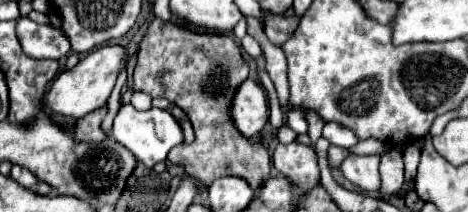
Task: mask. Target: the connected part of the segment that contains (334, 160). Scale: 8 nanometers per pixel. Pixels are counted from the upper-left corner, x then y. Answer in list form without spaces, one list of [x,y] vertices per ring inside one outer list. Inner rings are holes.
[[[331,146],[331,148],[329,148],[329,166],[331,166],[331,168],[339,168],[347,156],[349,156],[349,152],[347,152],[345,148]]]

